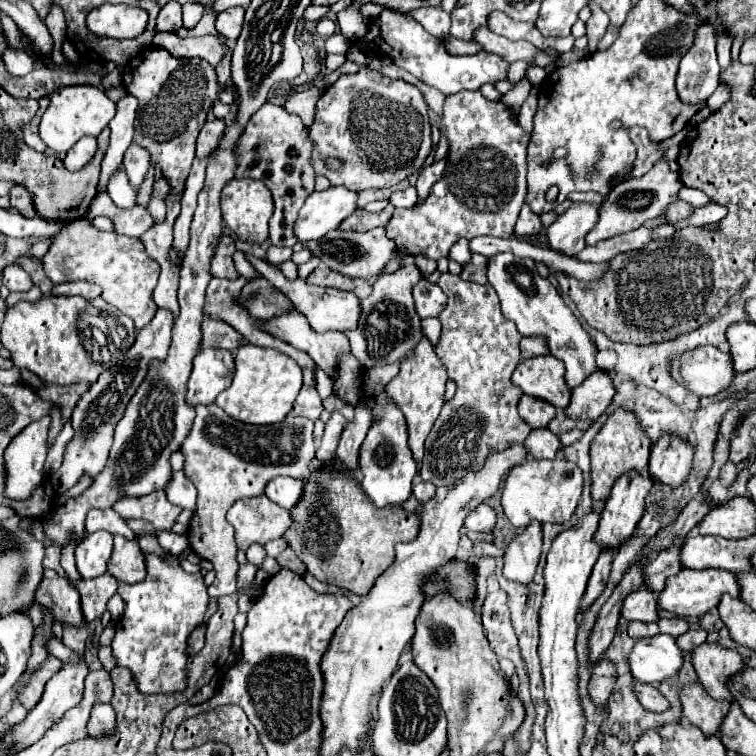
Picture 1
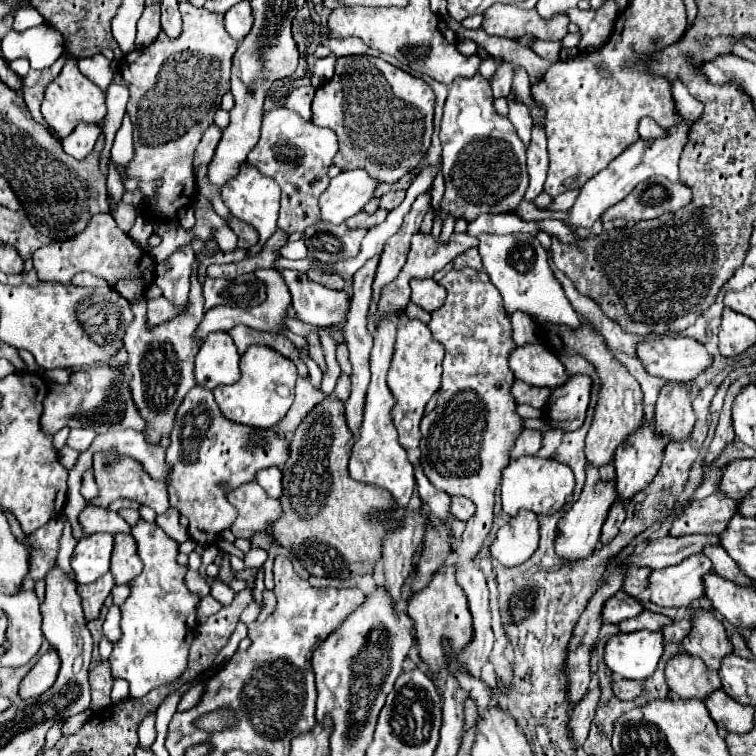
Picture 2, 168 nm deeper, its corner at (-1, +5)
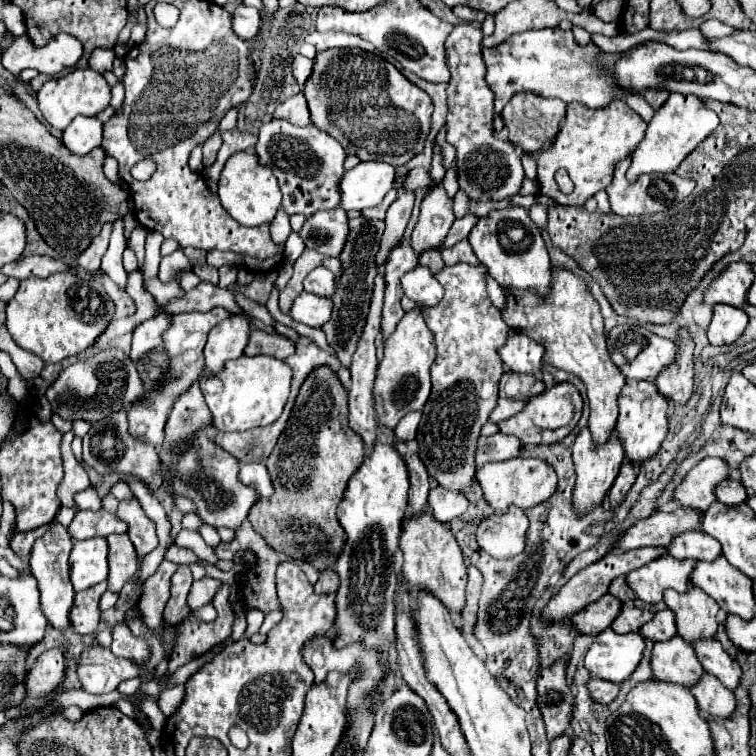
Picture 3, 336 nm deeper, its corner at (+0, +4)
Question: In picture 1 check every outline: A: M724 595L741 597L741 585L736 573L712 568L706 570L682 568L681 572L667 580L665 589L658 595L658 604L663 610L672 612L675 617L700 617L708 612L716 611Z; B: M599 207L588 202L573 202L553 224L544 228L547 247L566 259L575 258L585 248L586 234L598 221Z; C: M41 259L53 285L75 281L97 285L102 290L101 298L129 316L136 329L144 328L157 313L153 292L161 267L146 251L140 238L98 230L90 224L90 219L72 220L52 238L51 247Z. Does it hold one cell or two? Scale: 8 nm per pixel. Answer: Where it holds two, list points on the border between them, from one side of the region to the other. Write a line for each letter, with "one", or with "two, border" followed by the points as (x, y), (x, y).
A: one
B: one
C: one

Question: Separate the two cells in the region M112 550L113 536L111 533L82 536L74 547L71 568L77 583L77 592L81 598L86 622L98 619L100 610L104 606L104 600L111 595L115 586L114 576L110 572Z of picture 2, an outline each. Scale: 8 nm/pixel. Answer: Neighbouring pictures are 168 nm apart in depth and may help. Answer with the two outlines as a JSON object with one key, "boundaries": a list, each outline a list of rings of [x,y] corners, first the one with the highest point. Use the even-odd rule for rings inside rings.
{"boundaries":[[[[94,533],[82,536],[71,557],[71,568],[77,584],[90,584],[110,572],[113,536]]],[[[111,572],[90,584],[77,584],[77,592],[81,598],[81,604],[86,622],[98,619],[100,610],[104,606],[104,600],[111,595],[115,586],[114,576]]]]}

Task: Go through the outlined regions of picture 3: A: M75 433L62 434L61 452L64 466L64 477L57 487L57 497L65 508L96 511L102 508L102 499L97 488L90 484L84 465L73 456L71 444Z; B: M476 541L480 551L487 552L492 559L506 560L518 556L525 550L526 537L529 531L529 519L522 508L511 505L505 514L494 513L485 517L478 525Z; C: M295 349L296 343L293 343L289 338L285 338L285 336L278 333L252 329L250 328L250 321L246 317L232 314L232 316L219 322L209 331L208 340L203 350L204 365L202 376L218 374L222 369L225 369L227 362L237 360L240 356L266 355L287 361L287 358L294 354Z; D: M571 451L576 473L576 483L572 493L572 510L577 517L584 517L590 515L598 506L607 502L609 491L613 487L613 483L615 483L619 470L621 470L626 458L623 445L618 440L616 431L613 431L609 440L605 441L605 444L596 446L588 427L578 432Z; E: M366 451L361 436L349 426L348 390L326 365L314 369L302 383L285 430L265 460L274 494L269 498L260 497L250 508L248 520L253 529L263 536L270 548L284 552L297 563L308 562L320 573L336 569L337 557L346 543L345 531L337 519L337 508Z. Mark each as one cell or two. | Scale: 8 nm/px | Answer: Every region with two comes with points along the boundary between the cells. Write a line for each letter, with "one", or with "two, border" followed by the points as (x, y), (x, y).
A: two, border (90, 485), (73, 497), (75, 505), (79, 509)
B: one
C: two, border (251, 328), (243, 349), (244, 355)
D: one
E: one

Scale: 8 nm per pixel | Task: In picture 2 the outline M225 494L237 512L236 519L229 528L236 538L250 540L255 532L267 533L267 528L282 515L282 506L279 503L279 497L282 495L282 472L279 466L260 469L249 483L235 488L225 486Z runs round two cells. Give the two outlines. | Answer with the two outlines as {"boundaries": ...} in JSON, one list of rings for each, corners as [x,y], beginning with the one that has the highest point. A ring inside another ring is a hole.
{"boundaries":[[[[279,466],[260,469],[255,472],[254,480],[263,491],[266,491],[268,496],[279,500],[282,495],[282,472],[280,472]]],[[[255,480],[235,488],[225,486],[225,494],[237,512],[229,527],[236,538],[250,540],[255,532],[267,533],[267,528],[282,515],[279,500],[268,496]]]]}

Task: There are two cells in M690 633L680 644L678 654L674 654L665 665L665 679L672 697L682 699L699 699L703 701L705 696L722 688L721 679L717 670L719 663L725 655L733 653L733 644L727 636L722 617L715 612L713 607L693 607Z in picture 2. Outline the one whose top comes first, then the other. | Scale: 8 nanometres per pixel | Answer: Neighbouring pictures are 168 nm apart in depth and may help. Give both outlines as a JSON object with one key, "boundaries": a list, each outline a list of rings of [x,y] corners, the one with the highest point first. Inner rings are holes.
{"boundaries":[[[[693,607],[690,633],[680,644],[693,657],[700,657],[708,668],[719,669],[725,655],[733,653],[733,644],[727,636],[722,617],[713,607]]],[[[682,648],[665,665],[665,679],[672,697],[699,699],[722,688],[717,670],[704,664],[700,657],[689,655]]]]}

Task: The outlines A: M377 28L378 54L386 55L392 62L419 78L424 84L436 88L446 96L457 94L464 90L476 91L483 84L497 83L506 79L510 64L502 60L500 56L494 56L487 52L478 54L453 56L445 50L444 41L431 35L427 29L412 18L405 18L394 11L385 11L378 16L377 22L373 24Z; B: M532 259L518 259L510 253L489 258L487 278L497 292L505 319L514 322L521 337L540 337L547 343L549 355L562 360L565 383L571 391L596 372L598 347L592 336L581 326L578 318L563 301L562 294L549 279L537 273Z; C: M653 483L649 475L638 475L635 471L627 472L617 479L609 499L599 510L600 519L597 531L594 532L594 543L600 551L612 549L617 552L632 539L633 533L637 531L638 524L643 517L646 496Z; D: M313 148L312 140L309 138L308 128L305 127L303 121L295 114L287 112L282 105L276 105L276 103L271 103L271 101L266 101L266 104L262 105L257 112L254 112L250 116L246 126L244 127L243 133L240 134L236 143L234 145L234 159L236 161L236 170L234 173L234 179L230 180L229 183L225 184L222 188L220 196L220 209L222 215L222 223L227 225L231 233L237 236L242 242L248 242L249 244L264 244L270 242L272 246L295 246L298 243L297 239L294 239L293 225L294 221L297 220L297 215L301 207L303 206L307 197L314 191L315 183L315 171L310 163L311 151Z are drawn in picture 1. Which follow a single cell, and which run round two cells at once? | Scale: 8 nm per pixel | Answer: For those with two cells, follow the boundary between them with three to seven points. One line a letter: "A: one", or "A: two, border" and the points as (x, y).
A: one
B: one
C: one
D: two, border (234, 178), (256, 178), (270, 192), (273, 211), (267, 224), (268, 240)

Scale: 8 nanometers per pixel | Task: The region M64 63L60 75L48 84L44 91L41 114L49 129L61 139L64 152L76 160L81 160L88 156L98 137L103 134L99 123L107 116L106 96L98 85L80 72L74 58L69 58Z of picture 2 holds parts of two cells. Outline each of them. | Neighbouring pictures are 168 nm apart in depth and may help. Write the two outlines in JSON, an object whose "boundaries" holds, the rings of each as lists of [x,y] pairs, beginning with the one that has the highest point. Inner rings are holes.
{"boundaries":[[[[69,58],[64,63],[60,75],[46,87],[41,104],[44,122],[61,140],[70,135],[79,122],[99,124],[107,116],[106,96],[100,87],[80,72],[74,58]]],[[[79,122],[70,135],[61,140],[61,145],[64,152],[74,159],[85,159],[101,134],[103,134],[103,128],[99,124]]]]}

